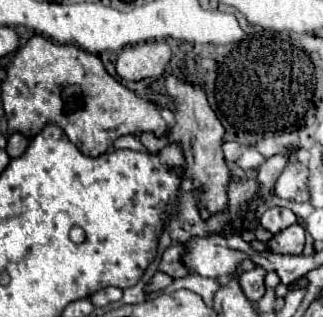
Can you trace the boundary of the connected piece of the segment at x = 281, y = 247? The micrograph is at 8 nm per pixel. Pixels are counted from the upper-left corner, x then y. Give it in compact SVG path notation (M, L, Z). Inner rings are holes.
M294 223L290 227L286 227L284 231L276 233L266 245L268 245L268 251L272 253L278 253L278 255L302 255L304 251L304 227Z

